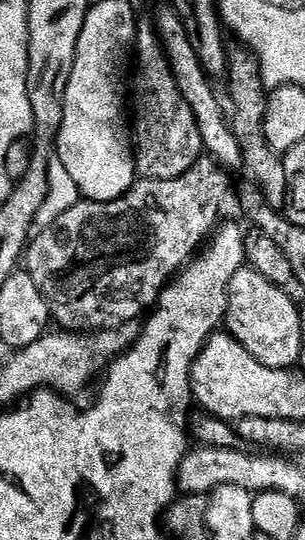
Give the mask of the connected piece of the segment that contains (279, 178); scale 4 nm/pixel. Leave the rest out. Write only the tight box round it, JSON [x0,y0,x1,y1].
[225,47,289,210]

